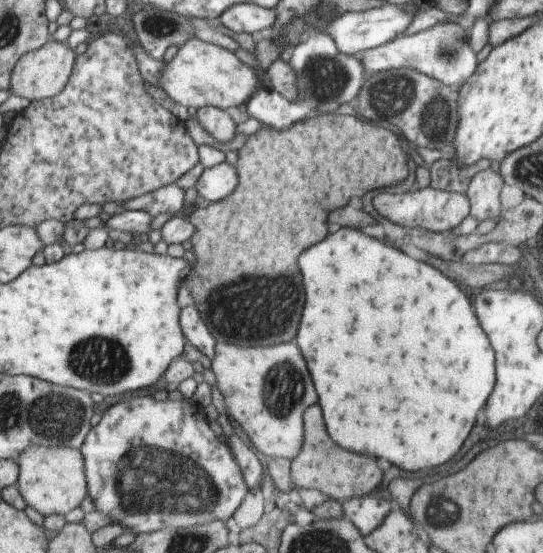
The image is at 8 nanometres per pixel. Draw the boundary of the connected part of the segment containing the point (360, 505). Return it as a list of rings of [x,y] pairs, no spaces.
[[[378,493],[351,497],[344,501],[344,519],[351,521],[364,537],[372,533],[392,511],[394,502]]]

